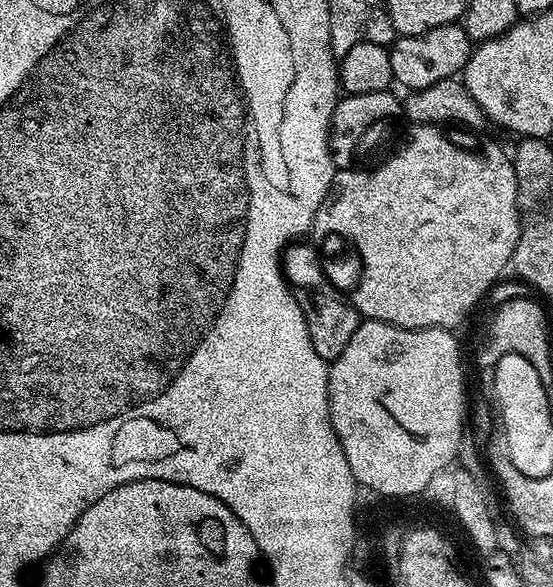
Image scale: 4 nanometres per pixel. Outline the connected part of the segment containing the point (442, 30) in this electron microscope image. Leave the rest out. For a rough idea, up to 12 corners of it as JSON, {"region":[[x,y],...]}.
{"region":[[459,23],[397,36],[393,81],[415,90],[459,77],[474,41]]}

